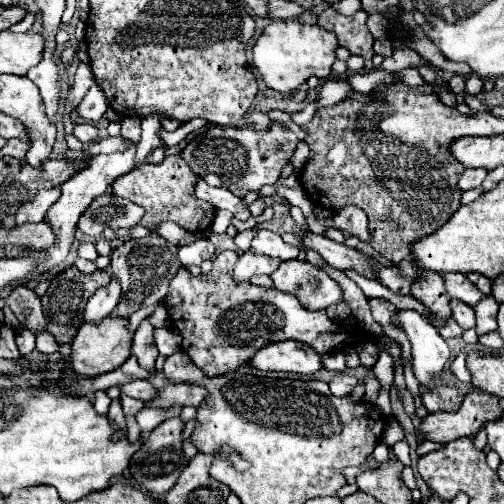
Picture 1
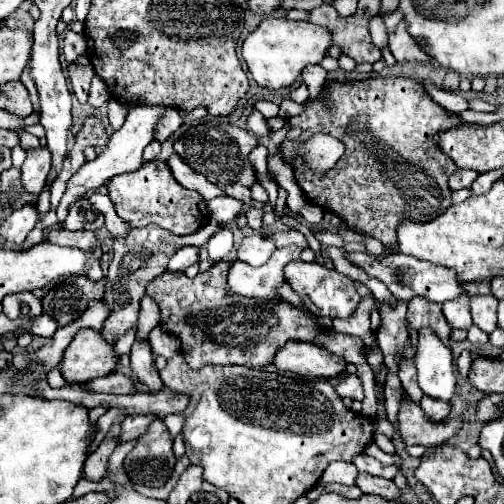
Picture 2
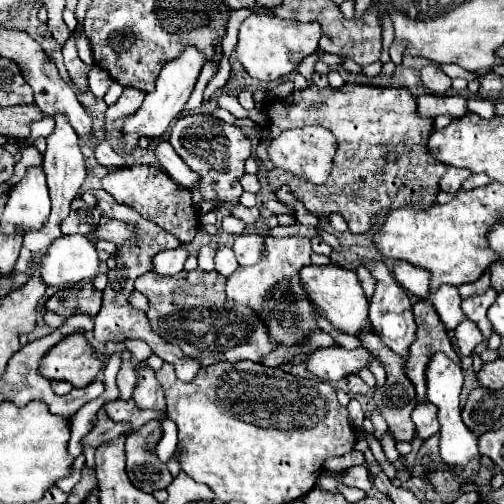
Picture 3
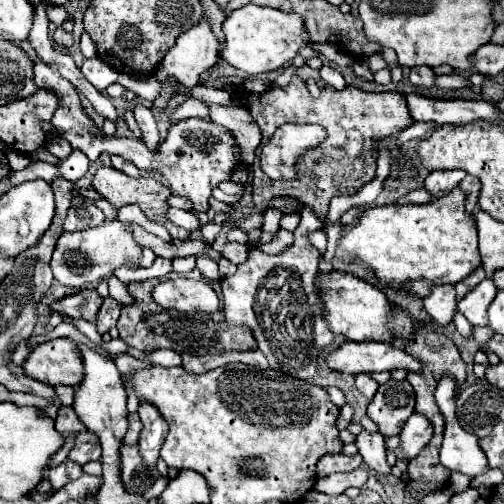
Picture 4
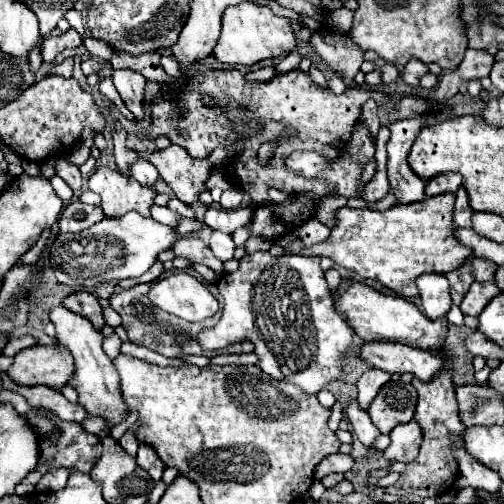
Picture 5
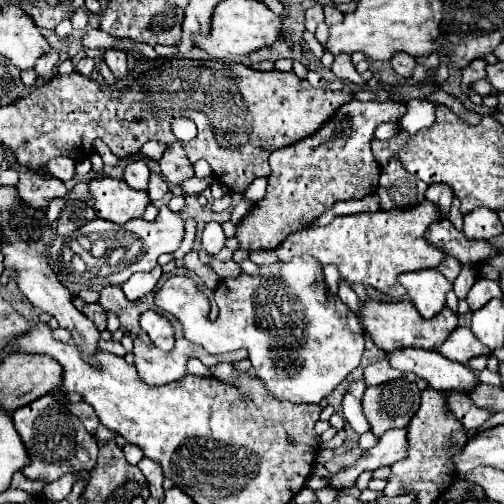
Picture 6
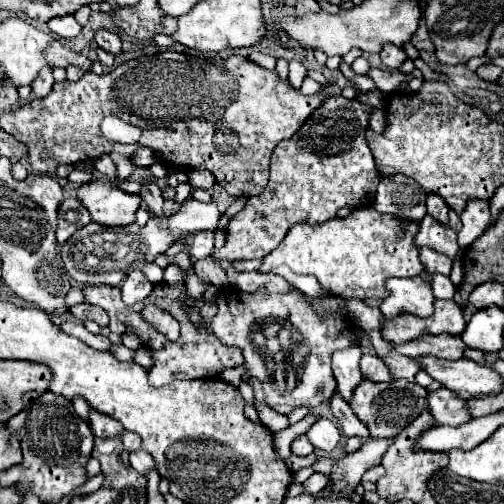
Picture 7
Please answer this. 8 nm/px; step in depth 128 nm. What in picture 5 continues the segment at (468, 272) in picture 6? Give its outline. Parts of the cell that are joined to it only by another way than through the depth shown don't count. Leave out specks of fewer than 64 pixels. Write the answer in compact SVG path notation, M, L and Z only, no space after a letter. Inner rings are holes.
M473 257L471 259L473 267L473 278L478 282L488 282L494 280L494 274L497 270L497 265L489 260L484 260L480 257Z

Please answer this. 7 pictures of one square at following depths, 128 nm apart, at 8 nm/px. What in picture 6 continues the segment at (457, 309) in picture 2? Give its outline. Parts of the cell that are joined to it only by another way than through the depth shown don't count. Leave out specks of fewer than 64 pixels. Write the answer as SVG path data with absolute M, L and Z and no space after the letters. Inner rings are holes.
M436 270L400 274L398 282L408 290L410 302L424 318L434 318L446 306L446 294L452 290L452 284Z

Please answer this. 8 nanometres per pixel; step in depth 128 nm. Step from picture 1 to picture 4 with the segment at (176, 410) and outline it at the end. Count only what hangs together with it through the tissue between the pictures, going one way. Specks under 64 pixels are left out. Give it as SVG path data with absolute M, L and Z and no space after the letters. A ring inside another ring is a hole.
M80 432L80 434L76 434L76 446L72 448L68 458L78 462L80 466L90 462L90 460L98 460L100 458L98 436L92 434L92 432Z

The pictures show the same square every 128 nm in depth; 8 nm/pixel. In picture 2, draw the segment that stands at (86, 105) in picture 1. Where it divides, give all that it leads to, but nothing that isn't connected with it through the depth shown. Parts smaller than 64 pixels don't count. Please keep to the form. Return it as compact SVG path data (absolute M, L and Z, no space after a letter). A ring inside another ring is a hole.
M94 76L92 78L92 86L90 86L90 96L88 96L88 104L92 106L92 108L100 108L102 104L106 104L108 102L108 90L106 90L106 86L104 86L104 82L98 78L98 76Z

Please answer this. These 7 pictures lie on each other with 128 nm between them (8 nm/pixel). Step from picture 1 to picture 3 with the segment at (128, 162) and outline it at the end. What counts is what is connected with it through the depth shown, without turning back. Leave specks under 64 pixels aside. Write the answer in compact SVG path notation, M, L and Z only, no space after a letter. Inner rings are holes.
M186 48L180 58L168 62L162 68L162 72L160 72L160 76L156 80L156 92L146 94L146 98L144 98L142 106L138 108L138 112L130 114L124 120L124 126L122 126L124 146L122 146L122 150L126 154L132 154L136 150L138 138L142 138L142 136L146 136L146 138L160 138L168 130L170 122L180 116L180 112L184 110L184 104L188 102L188 98L190 98L190 94L192 94L192 90L196 86L196 80L200 76L200 70L202 70L204 62L206 60L204 60L202 52L198 52L196 48Z

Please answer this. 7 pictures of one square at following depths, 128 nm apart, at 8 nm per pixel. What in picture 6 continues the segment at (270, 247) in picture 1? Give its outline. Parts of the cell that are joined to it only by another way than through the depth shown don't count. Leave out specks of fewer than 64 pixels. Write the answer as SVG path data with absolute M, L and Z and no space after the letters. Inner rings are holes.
M208 222L206 228L202 230L202 248L210 254L210 256L216 256L222 248L224 248L224 242L226 242L226 236L224 236L224 230L218 222Z

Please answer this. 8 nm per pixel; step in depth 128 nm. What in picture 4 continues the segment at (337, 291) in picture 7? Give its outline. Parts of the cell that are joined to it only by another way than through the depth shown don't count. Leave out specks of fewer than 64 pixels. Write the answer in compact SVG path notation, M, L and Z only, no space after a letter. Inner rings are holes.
M454 188L450 194L428 204L376 206L362 214L356 228L342 236L340 246L366 262L380 282L394 288L408 286L420 298L428 296L432 286L458 284L480 266L476 244L476 220L466 214L466 194Z

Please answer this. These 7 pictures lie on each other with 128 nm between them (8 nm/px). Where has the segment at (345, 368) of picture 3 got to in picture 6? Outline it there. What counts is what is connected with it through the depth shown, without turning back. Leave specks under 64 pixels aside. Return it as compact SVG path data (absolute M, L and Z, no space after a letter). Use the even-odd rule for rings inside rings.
M398 348L392 354L388 352L386 356L388 356L388 362L392 364L392 368L396 368L400 372L414 372L416 376L426 380L428 386L434 388L434 390L440 390L440 392L470 392L476 386L476 374L468 366L444 358L440 352L418 350L418 348Z

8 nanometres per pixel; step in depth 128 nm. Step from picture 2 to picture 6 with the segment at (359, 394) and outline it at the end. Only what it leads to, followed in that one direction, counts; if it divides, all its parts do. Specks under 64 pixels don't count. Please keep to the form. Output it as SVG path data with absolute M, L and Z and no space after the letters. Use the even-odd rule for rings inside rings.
M380 360L376 364L370 364L368 368L364 368L364 384L366 386L376 386L376 384L382 384L382 382L388 382L388 380L396 380L400 378L402 372L396 372L388 360Z

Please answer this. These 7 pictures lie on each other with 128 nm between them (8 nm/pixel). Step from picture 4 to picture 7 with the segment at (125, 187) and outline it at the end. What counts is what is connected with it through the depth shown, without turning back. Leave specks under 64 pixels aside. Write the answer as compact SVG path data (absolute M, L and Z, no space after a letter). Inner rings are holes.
M106 178L82 184L78 198L92 214L92 220L106 226L128 226L136 222L136 210L142 202L138 194L122 192Z

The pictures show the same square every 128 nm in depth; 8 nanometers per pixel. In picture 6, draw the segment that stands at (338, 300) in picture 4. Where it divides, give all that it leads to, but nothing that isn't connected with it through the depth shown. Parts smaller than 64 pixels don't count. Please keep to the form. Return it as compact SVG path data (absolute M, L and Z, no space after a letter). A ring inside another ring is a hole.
M366 300L362 302L360 322L364 332L372 338L372 342L384 352L392 352L396 348L422 348L422 350L438 350L440 344L450 336L450 332L458 326L458 318L450 308L444 308L438 316L426 320L416 312L412 302L378 302Z

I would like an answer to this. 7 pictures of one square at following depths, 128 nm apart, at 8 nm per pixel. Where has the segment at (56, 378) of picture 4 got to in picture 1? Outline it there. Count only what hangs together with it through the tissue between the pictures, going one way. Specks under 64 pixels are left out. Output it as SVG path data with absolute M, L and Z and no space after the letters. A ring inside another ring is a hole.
M106 316L100 324L88 324L84 322L72 342L72 368L78 376L98 376L110 370L116 370L124 364L124 360L128 360L128 356L132 354L132 332L128 330L128 320L120 320L120 316Z

